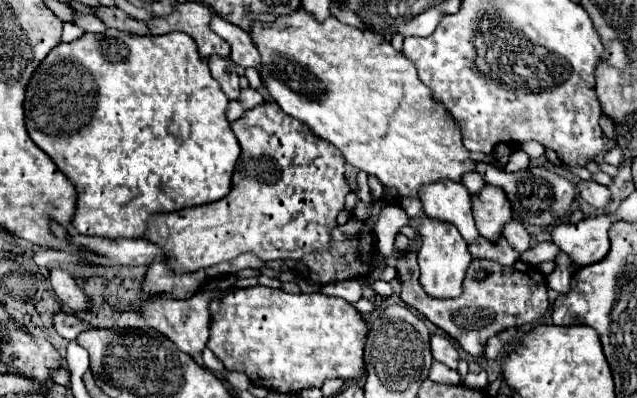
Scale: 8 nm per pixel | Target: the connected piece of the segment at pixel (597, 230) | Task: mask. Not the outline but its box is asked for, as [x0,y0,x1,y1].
[553,214,613,266]

